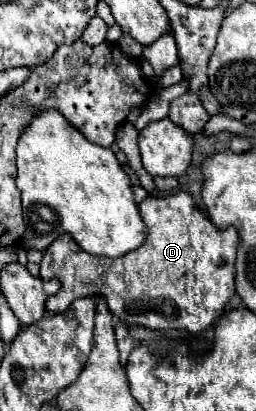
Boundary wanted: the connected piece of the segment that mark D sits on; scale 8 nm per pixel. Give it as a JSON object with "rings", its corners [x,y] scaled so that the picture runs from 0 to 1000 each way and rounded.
{"rings":[[[734,467],[656,482],[578,477],[547,496],[547,521],[578,550],[578,579],[500,623],[445,633],[352,623],[266,569],[242,569],[188,599],[156,642],[156,676],[227,676],[242,701],[195,720],[180,754],[242,764],[305,725],[398,720],[430,759],[492,793],[539,788],[625,808],[727,803],[773,818],[875,764],[914,720],[930,564],[914,555],[844,560],[813,526],[766,506]]]}

